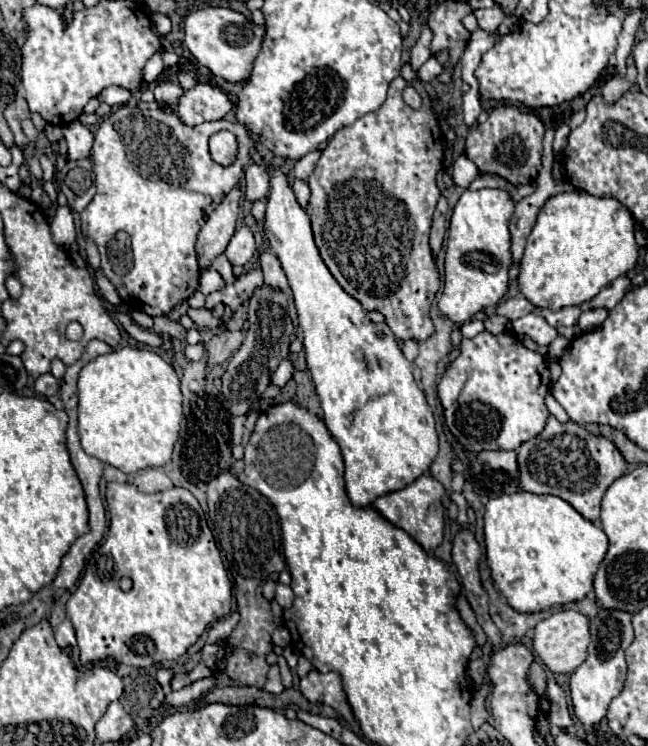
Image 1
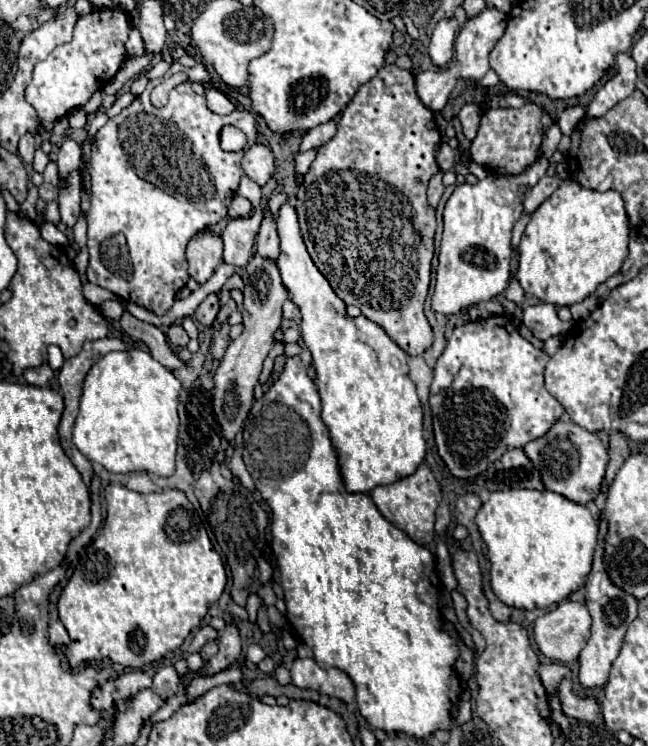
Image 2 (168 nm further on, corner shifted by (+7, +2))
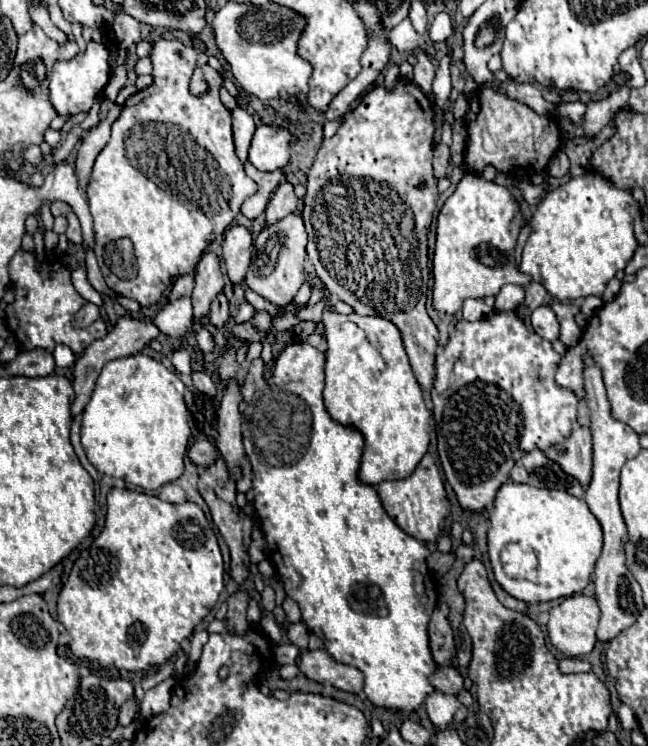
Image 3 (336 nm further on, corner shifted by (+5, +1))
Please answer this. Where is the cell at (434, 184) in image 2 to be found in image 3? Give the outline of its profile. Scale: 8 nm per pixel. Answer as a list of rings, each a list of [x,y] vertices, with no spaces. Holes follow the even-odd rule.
[[[439,143],[435,147],[435,157],[433,157],[433,171],[435,171],[435,177],[441,179],[445,173],[447,173],[447,167],[449,167],[449,147]]]

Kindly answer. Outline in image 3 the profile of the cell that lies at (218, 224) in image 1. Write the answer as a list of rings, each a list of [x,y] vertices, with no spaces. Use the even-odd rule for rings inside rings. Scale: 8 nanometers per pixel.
[[[205,253],[197,265],[195,273],[195,289],[193,289],[193,313],[195,317],[205,317],[209,313],[209,305],[223,291],[225,281],[219,267],[219,257],[215,253]]]

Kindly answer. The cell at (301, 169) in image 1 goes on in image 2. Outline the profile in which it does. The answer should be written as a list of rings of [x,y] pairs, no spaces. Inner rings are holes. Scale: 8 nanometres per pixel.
[[[327,122],[327,124],[321,124],[317,128],[313,128],[311,132],[307,132],[307,136],[301,140],[301,146],[299,146],[299,152],[307,152],[307,150],[313,150],[313,148],[321,148],[325,146],[333,136],[335,136],[335,122]]]

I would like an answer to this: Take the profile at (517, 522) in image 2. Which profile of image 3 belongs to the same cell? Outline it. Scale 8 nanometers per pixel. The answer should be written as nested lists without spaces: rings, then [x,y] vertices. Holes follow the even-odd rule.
[[[507,481],[497,491],[487,539],[497,583],[525,603],[581,593],[589,585],[603,547],[601,525],[583,499],[559,489],[539,489],[515,481]]]

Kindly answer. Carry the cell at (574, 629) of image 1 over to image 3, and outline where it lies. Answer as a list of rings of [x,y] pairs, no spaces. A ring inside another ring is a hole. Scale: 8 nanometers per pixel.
[[[581,593],[565,597],[557,607],[551,609],[547,623],[547,635],[551,643],[571,657],[583,657],[591,653],[597,643],[595,631],[599,625],[599,605],[595,597]]]

